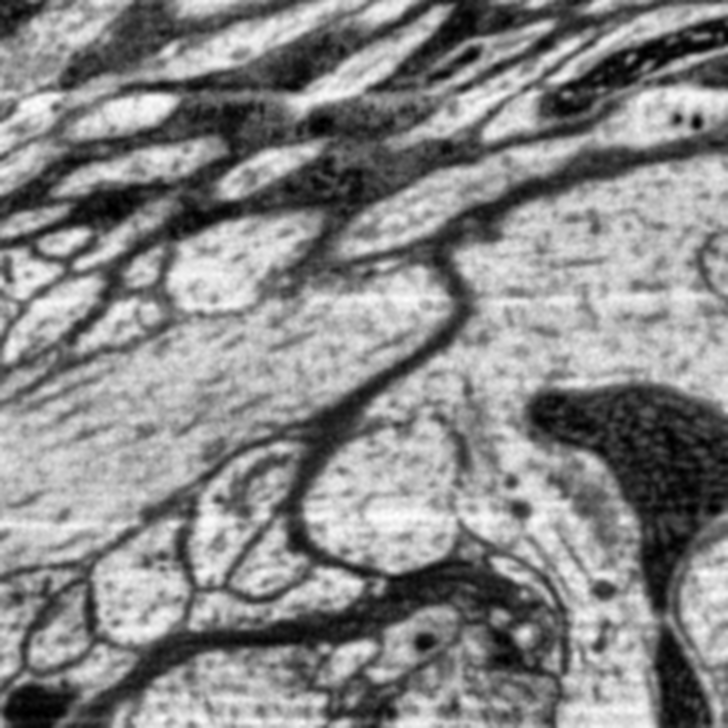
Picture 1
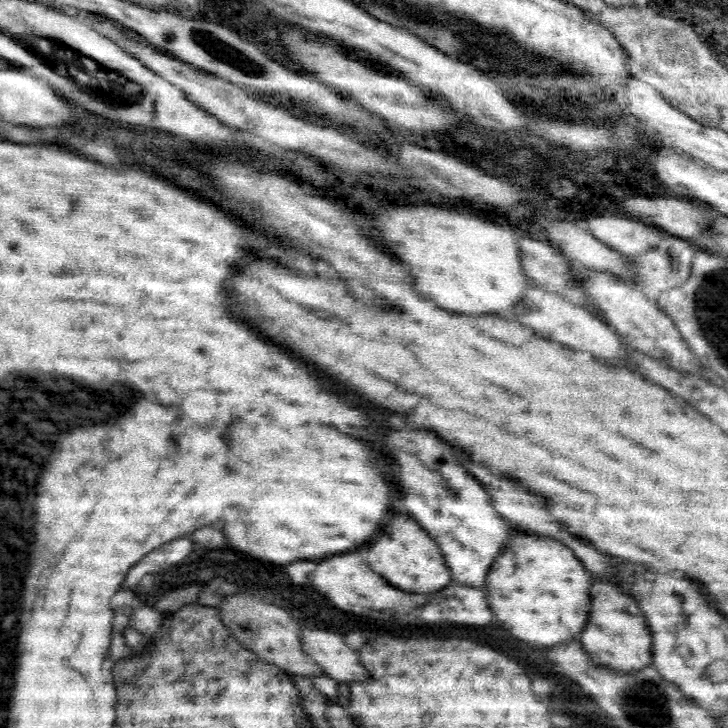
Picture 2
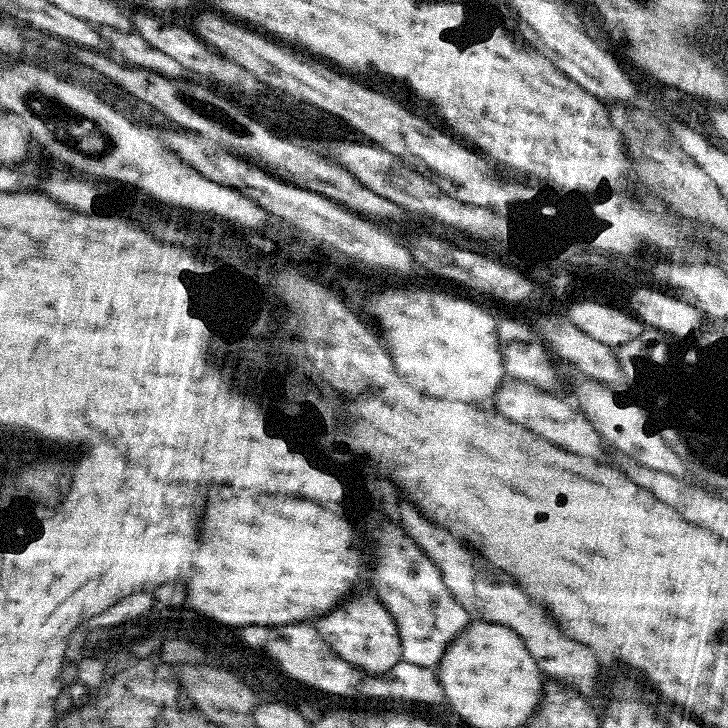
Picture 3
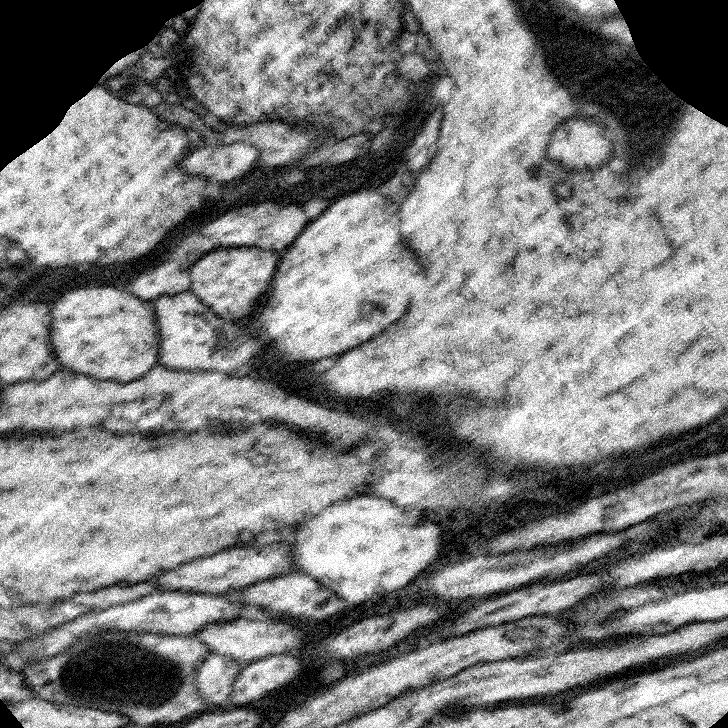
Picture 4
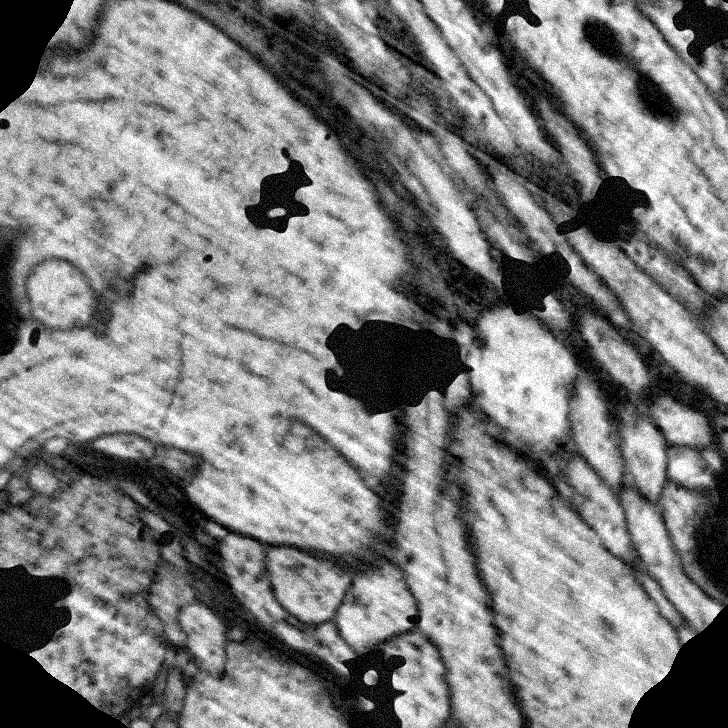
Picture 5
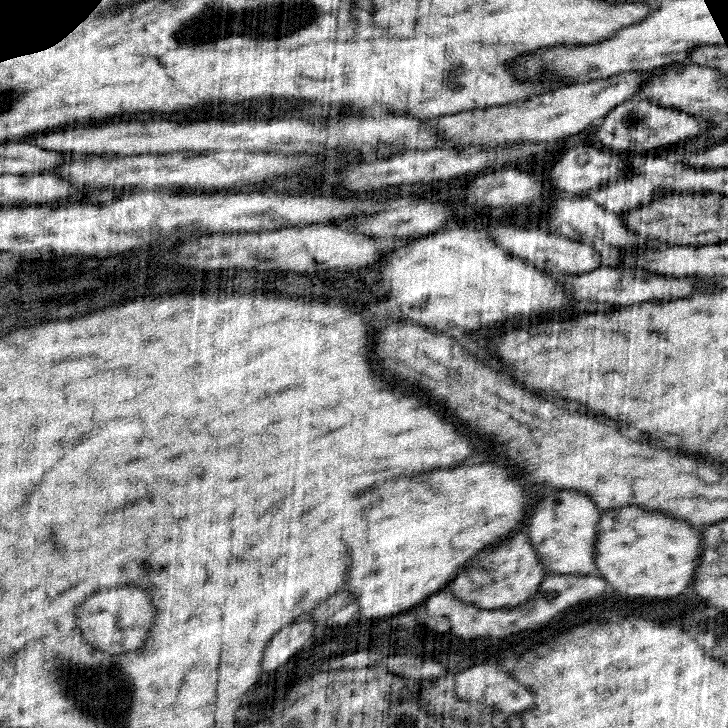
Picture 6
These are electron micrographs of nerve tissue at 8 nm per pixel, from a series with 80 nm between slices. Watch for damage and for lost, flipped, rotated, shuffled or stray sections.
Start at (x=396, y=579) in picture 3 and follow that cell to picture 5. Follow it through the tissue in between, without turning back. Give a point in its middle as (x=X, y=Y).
(x=378, y=605)

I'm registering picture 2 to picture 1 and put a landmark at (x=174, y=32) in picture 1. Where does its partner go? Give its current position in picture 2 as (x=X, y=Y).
(x=500, y=18)

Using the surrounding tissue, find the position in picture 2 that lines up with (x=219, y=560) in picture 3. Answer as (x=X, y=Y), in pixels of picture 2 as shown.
(x=267, y=502)

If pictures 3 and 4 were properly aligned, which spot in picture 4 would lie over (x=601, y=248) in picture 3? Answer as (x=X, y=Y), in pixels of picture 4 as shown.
(x=333, y=727)

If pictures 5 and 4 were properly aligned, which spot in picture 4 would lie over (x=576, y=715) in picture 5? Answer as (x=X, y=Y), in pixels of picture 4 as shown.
(x=8, y=483)

